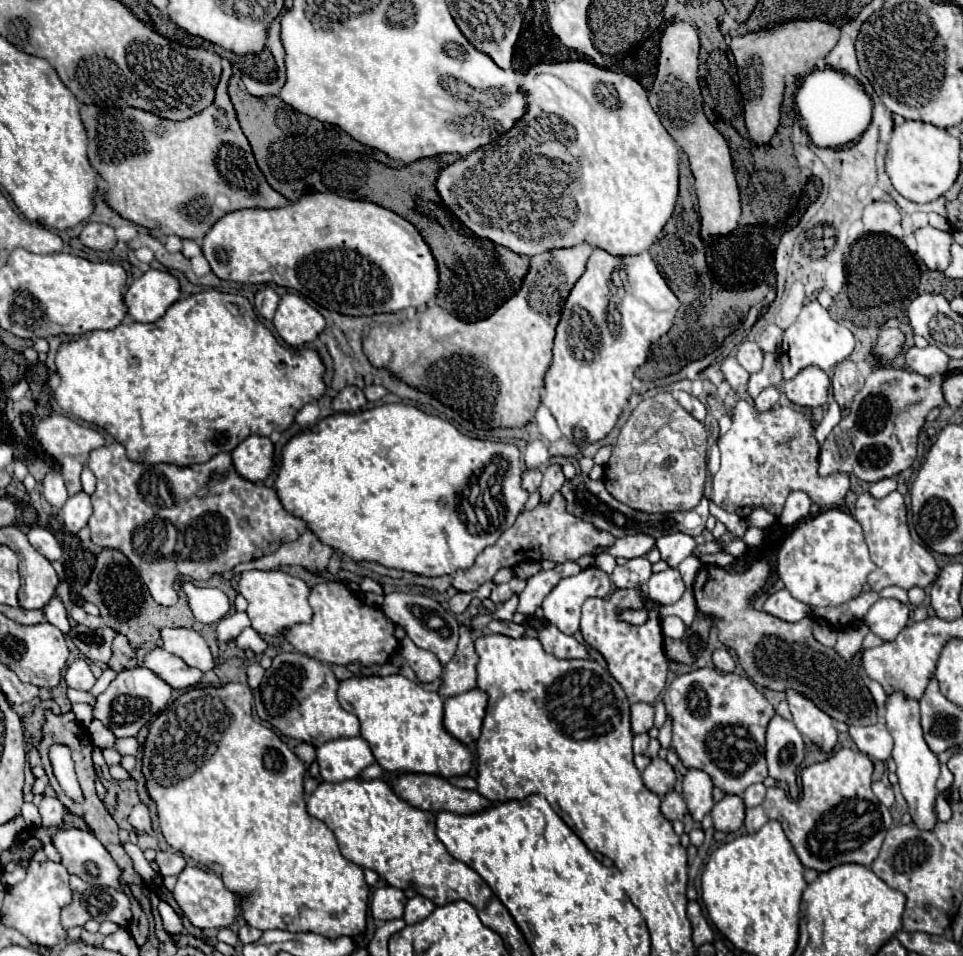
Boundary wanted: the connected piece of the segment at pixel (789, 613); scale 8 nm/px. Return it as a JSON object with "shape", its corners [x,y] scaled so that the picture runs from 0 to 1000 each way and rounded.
{"shape":[[[816,616],[806,618],[804,622],[800,622],[793,631],[793,639],[812,647],[812,650],[833,650],[835,645],[841,643],[841,635],[829,627],[825,627]]]}

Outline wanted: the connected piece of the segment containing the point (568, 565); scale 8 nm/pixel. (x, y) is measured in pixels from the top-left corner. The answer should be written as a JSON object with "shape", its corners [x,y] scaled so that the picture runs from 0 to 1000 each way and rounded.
{"shape":[[[588,587],[584,591],[577,591],[575,595],[569,597],[559,597],[557,601],[552,601],[546,608],[546,616],[540,620],[540,633],[538,633],[538,641],[544,643],[555,643],[555,639],[563,633],[565,624],[579,612],[579,608],[584,604],[592,604],[592,601],[600,601],[604,597],[604,593],[598,587]]]}

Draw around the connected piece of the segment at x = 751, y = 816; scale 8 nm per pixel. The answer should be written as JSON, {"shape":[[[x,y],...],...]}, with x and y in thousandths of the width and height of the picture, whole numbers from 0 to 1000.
{"shape":[[[870,783],[860,794],[833,802],[831,817],[833,827],[829,836],[822,836],[810,823],[800,823],[791,842],[777,844],[773,859],[777,871],[787,869],[798,857],[810,859],[831,901],[849,913],[874,903],[906,905],[926,863],[926,855],[906,829],[906,796],[901,790]]]}

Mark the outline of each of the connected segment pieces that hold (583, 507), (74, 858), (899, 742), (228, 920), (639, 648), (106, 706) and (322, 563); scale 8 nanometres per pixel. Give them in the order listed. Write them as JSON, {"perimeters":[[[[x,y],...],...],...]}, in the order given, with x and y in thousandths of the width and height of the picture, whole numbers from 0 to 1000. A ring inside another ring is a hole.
{"perimeters":[[[[600,495],[596,501],[588,503],[582,512],[582,516],[586,518],[588,526],[590,526],[590,535],[600,539],[602,543],[609,543],[613,547],[617,547],[617,551],[627,553],[631,558],[636,558],[638,562],[646,562],[646,560],[658,560],[663,555],[671,555],[673,560],[679,560],[679,564],[698,558],[698,555],[708,555],[714,558],[719,562],[725,562],[731,553],[733,553],[733,543],[735,543],[735,522],[729,520],[727,528],[721,530],[721,535],[710,535],[710,537],[696,537],[696,539],[671,539],[667,535],[658,535],[654,530],[650,530],[648,526],[640,524],[627,509],[627,503],[621,501],[613,501],[606,495]]],[[[69,867],[60,869],[54,882],[62,890],[64,905],[71,909],[71,913],[81,915],[89,924],[110,926],[127,932],[127,911],[98,871]]],[[[937,723],[924,725],[920,731],[920,740],[918,740],[918,756],[920,756],[920,763],[924,765],[924,769],[928,773],[926,794],[930,796],[930,802],[933,802],[930,804],[933,821],[935,821],[939,836],[943,838],[947,859],[957,867],[966,867],[966,865],[970,865],[970,861],[974,857],[972,848],[970,848],[970,838],[974,832],[972,815],[976,811],[976,800],[974,800],[972,790],[966,786],[966,781],[960,775],[957,760],[955,760],[953,733],[943,731]]],[[[193,907],[187,915],[185,915],[185,924],[179,932],[185,949],[189,951],[189,955],[197,961],[197,965],[206,972],[231,972],[231,970],[239,970],[245,961],[247,961],[247,949],[251,947],[251,940],[247,938],[247,934],[235,930],[231,917],[222,911],[212,911],[208,907]]],[[[667,614],[640,616],[633,624],[609,627],[604,635],[604,650],[602,650],[604,666],[615,679],[625,683],[625,687],[631,694],[633,706],[646,717],[654,735],[663,735],[663,733],[679,735],[692,717],[694,687],[690,683],[690,664],[685,658],[683,637],[685,631],[677,629],[667,618]],[[671,635],[673,635],[673,647],[667,654],[654,654],[644,647],[644,639],[671,637]]],[[[141,698],[137,702],[127,702],[123,708],[114,714],[114,719],[102,727],[102,735],[98,740],[98,750],[106,752],[114,765],[118,765],[120,771],[137,771],[143,769],[143,765],[156,756],[166,744],[170,744],[177,735],[179,719],[166,710],[160,702],[152,698]]],[[[322,553],[316,555],[305,568],[295,568],[287,578],[263,585],[262,587],[247,590],[241,595],[243,601],[248,601],[253,597],[285,596],[295,591],[312,591],[320,597],[330,597],[334,604],[341,604],[343,599],[339,597],[341,585],[345,583],[347,574],[336,570]]]]}

